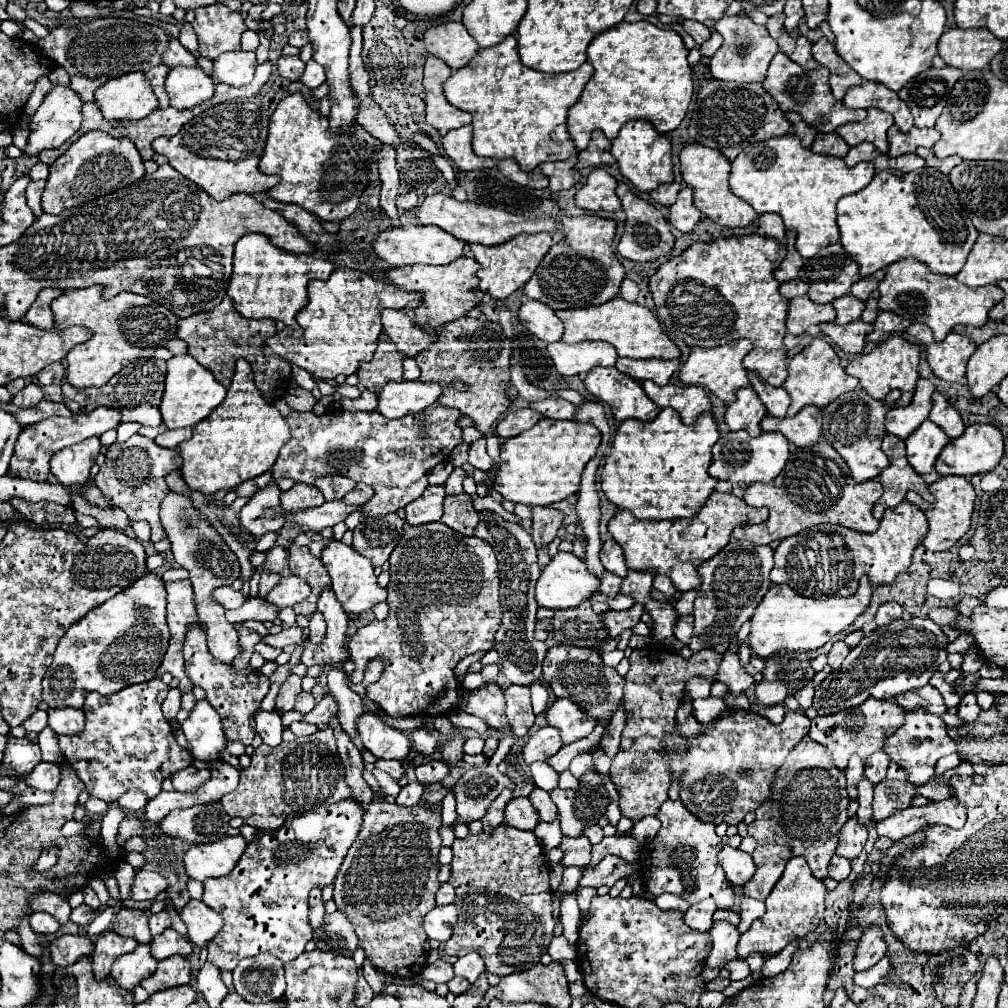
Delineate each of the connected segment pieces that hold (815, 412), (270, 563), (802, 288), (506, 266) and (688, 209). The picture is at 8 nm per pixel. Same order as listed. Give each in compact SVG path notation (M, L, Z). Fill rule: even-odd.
M807 405L795 417L763 417L761 421L763 431L779 431L783 433L793 445L809 447L821 439L821 409Z
M273 547L267 551L267 561L263 567L269 571L275 571L275 573L281 573L285 563L287 563L287 551L283 547Z
M793 279L793 281L787 281L781 285L781 295L787 297L787 299L793 299L793 297L799 297L799 295L807 295L807 289L809 285L801 279Z
M539 233L539 235L517 235L517 237L509 239L507 243L493 245L493 247L471 245L473 259L481 265L481 269L477 271L477 277L481 281L479 283L481 291L489 293L495 299L509 297L511 293L521 289L531 279L531 275L539 267L541 259L545 257L545 253L551 249L551 245L559 243L561 239L563 239L563 233Z
M685 187L681 189L677 203L669 207L669 221L673 227L677 227L683 233L691 233L695 225L701 221L703 213L693 205L693 189Z

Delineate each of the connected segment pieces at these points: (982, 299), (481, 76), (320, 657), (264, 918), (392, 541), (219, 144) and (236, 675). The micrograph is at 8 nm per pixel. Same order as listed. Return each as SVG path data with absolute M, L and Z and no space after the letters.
M901 259L887 267L885 279L879 283L879 309L893 311L905 319L925 323L931 327L935 341L943 341L955 325L981 327L987 323L989 309L1003 299L1003 289L997 285L967 287L955 277L933 273L925 263L917 259Z
M505 37L499 45L489 49L479 49L477 55L463 67L457 69L445 81L445 97L447 101L473 115L473 151L479 157L491 159L515 159L523 171L533 171L537 165L547 161L565 161L573 155L579 155L579 149L573 145L571 135L567 131L567 111L581 97L587 81L593 75L591 63L583 63L575 71L567 73L541 73L525 67L517 53L515 37Z
M325 589L323 595L319 597L317 609L321 611L323 619L327 621L327 633L319 645L310 641L303 643L304 651L301 661L311 667L311 665L341 665L347 661L347 613L343 611L341 603L335 599L335 593L331 589Z
M351 799L321 807L317 811L301 813L285 821L281 829L259 831L257 837L247 845L243 859L239 861L239 865L231 875L221 879L207 879L203 903L215 909L219 915L223 915L223 921L225 921L223 931L207 947L209 961L221 971L223 969L233 971L241 959L253 957L259 953L271 953L279 957L283 963L297 959L305 951L305 945L313 933L307 919L309 891L315 885L325 887L335 881L335 875L339 871L339 865L343 863L343 857L347 855L351 843L361 831L361 819L363 819L363 807Z
M397 513L385 517L367 517L353 531L353 549L371 559L375 567L383 565L403 535L405 521Z
M215 105L201 115L197 115L193 121L189 121L181 133L175 137L159 137L153 141L153 149L159 155L165 155L169 159L169 165L179 171L183 177L199 185L205 193L209 193L215 201L223 201L235 193L265 193L273 185L279 183L277 175L263 175L259 171L259 161L265 149L267 141L267 127L269 127L269 117L261 113L257 107L241 107L241 105Z
M193 625L187 631L185 637L185 673L193 681L193 685L203 687L207 693L207 701L217 709L223 721L223 731L227 737L227 743L231 741L241 741L243 745L251 745L253 741L253 729L249 727L249 717L259 709L261 701L265 699L271 681L265 677L261 671L237 671L231 665L219 663L209 651L207 651L207 641L205 641L205 631L201 631L199 625Z

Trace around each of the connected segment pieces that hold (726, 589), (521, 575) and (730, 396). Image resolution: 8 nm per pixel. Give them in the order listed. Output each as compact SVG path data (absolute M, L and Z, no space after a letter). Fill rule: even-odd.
M735 541L719 551L715 559L705 561L699 567L699 575L703 579L699 597L695 599L695 625L693 625L693 637L689 641L689 649L701 651L701 649L713 649L717 653L723 653L731 639L739 633L739 627L753 615L759 599L767 593L771 587L769 571L773 569L773 551L771 547L759 547L749 541Z
M491 511L479 513L481 521L475 529L475 535L487 541L499 559L499 575L501 575L501 609L503 609L503 627L507 629L503 641L501 655L501 671L515 685L533 685L541 681L541 663L547 653L547 645L543 641L535 641L535 613L539 609L535 601L535 583L541 575L537 563L537 549L531 535L517 523L507 523L503 517Z
M739 339L715 349L703 349L703 347L695 347L691 349L689 359L681 365L679 371L679 379L685 385L699 385L703 389L709 389L711 393L715 393L719 399L733 403L735 401L735 391L741 387L749 385L749 377L747 377L747 369L743 367L743 357L751 351L751 341L749 339Z

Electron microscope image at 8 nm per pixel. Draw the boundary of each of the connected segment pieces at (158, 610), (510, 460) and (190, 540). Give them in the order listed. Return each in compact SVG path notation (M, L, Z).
M147 573L127 587L127 591L107 599L73 623L59 641L53 663L43 679L43 701L49 707L81 709L85 695L91 691L113 695L127 685L157 677L169 645L165 597L167 591L161 577Z
M541 419L535 427L507 439L501 445L501 469L493 489L513 503L523 505L553 505L579 491L581 473L595 457L601 443L601 433L589 423Z
M169 493L163 499L161 525L167 539L171 541L171 553L175 563L189 571L189 581L195 591L197 609L201 613L207 613L215 605L211 599L211 591L223 585L231 585L235 579L241 577L241 567L239 567L239 561L235 559L235 553L227 547L227 543L223 543L223 537L205 519L197 515L191 499L185 495Z

